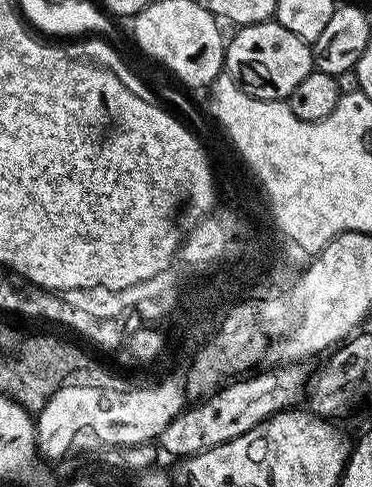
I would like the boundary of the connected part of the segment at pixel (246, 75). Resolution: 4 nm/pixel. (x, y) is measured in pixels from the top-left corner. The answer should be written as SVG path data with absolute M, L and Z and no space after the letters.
M264 21L239 27L225 45L225 69L248 95L256 99L286 100L290 94L315 69L312 47L294 32L287 31L280 22Z

